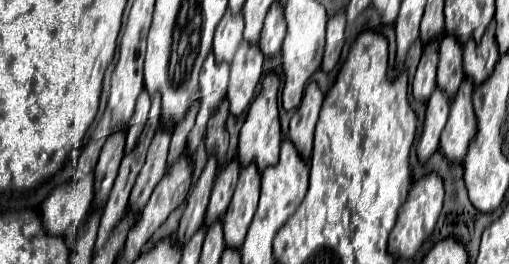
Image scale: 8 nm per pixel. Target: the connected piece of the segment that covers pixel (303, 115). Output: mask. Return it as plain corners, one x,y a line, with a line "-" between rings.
310,82
304,90
304,98
296,110
296,114
290,120
290,140
296,146
296,150
302,154
302,158
310,160
312,156
312,138
314,138
314,126
318,120
318,112
322,106
324,94
318,88
316,82

